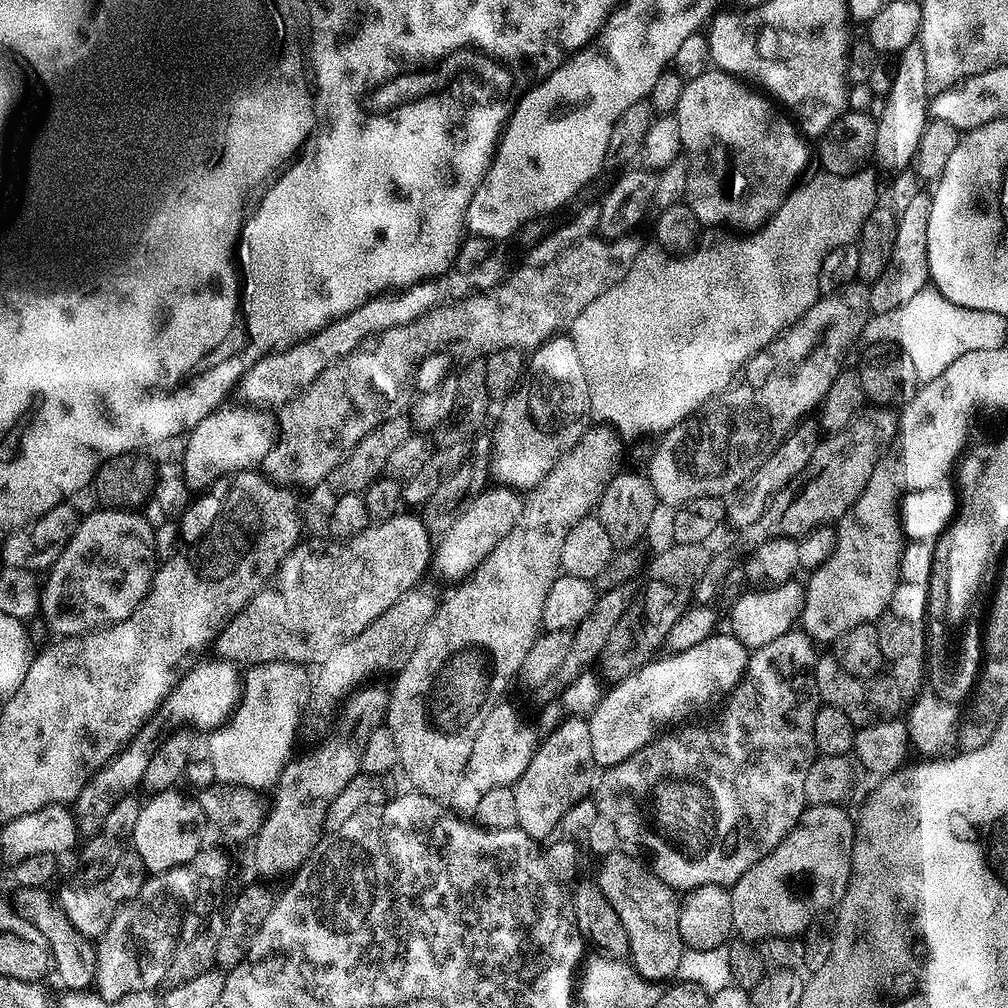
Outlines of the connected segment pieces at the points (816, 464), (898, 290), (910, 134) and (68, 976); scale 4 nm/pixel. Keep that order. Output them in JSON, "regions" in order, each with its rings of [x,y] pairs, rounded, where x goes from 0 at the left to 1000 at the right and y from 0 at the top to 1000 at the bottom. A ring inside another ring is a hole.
{"regions":[[[[861,403],[850,409],[838,425],[818,432],[811,439],[804,458],[762,497],[762,505],[754,511],[753,527],[794,534],[809,523],[832,517],[844,506],[874,452],[881,447],[889,433],[890,416],[884,404]]],[[[916,188],[902,193],[899,206],[895,207],[889,215],[885,254],[879,260],[878,267],[869,278],[864,279],[861,286],[861,304],[866,311],[887,308],[887,304],[895,304],[895,300],[901,300],[907,292],[914,290],[922,281],[919,260],[919,220],[922,197],[922,191]]],[[[906,42],[899,45],[891,58],[893,61],[887,63],[885,84],[880,95],[875,99],[877,108],[871,111],[867,159],[870,159],[877,167],[896,169],[906,162],[919,124],[917,87],[922,86],[922,81],[919,77],[919,58],[915,54],[913,43]]],[[[21,881],[15,882],[16,890],[11,890],[10,896],[15,905],[42,931],[46,931],[46,938],[52,947],[52,955],[55,957],[54,968],[60,971],[61,981],[81,984],[90,981],[95,975],[95,938],[88,930],[83,929],[69,915],[69,911],[63,906],[63,900],[56,897],[47,889],[44,881]]]]}

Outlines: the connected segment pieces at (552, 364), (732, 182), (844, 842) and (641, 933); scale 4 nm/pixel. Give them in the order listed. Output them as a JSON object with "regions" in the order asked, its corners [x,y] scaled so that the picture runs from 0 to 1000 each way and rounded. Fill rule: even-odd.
{"regions":[[[[549,331],[527,346],[522,357],[520,372],[516,380],[504,390],[496,405],[496,414],[492,417],[492,426],[488,429],[488,468],[497,481],[513,486],[526,486],[544,469],[552,457],[573,438],[581,427],[579,412],[584,412],[583,384],[581,373],[577,371],[573,349],[569,347],[566,332]]],[[[699,69],[680,82],[669,114],[673,121],[675,146],[683,164],[681,201],[685,208],[688,208],[695,223],[753,223],[770,209],[778,195],[799,174],[798,166],[802,163],[804,143],[802,147],[791,124],[790,128],[784,120],[777,119],[765,105],[767,106],[761,94],[755,93],[725,71]]],[[[807,798],[799,801],[794,815],[763,849],[758,849],[725,878],[727,926],[735,933],[753,935],[765,929],[790,931],[807,916],[813,905],[828,902],[841,878],[844,865],[843,846],[847,832],[847,813],[841,811],[840,801],[832,798]]],[[[618,843],[606,845],[594,854],[589,876],[605,895],[617,923],[623,932],[622,951],[631,967],[644,974],[655,974],[663,963],[670,961],[675,952],[677,938],[672,925],[672,886],[657,875],[631,850]]]]}

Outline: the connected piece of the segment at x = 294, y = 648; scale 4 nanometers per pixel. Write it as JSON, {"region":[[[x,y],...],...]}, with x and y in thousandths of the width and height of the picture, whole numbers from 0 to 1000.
{"region":[[[398,507],[396,510],[387,513],[386,516],[375,516],[366,519],[364,522],[358,524],[356,528],[338,535],[336,538],[329,538],[333,540],[324,540],[321,536],[306,535],[295,540],[294,543],[288,546],[288,550],[282,552],[282,557],[274,563],[273,567],[257,583],[251,586],[250,590],[246,593],[245,599],[237,607],[227,611],[222,621],[214,627],[212,631],[212,640],[214,639],[213,650],[219,655],[228,655],[238,661],[263,659],[264,657],[272,657],[273,655],[289,655],[291,659],[301,660],[303,658],[302,655],[316,656],[318,653],[324,651],[325,648],[331,646],[340,635],[346,635],[348,631],[359,626],[362,621],[369,619],[400,587],[410,582],[411,576],[414,574],[412,571],[416,569],[421,559],[424,556],[426,559],[427,556],[425,524],[415,513],[408,512],[404,507]]]}

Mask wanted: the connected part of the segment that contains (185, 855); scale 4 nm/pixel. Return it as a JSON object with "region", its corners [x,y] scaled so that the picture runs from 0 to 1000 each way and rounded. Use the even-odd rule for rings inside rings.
{"region":[[[176,784],[154,787],[143,798],[143,803],[135,810],[135,818],[131,821],[130,840],[135,850],[143,857],[147,867],[164,865],[173,859],[181,859],[190,853],[199,844],[198,829],[194,826],[194,816],[199,816],[197,797]]]}

